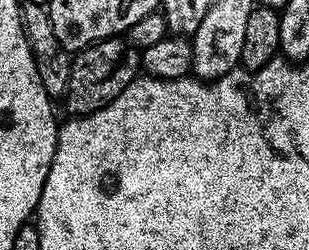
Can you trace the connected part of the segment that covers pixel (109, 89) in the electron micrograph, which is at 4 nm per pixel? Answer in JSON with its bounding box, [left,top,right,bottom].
[65,39,141,117]

